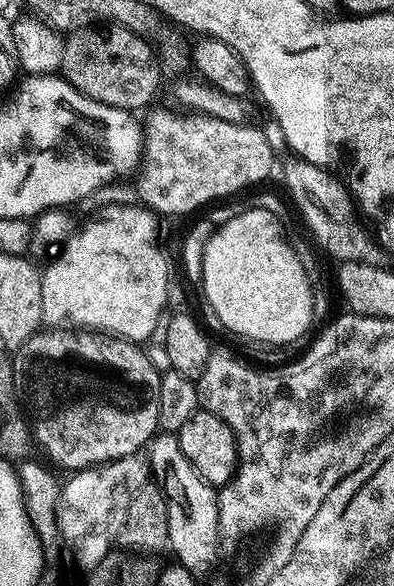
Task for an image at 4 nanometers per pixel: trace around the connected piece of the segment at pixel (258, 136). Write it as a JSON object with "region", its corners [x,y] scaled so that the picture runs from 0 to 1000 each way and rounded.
{"region":[[[439,191],[391,193],[365,206],[365,276],[345,302],[348,341],[393,365],[419,372],[416,369],[452,370],[459,363],[482,363],[530,343],[553,343],[561,336],[584,336],[591,329],[609,328],[622,316],[655,316],[693,288],[698,294],[701,254],[680,244],[662,218],[642,220],[635,210],[602,213],[569,210],[569,203]]]}

